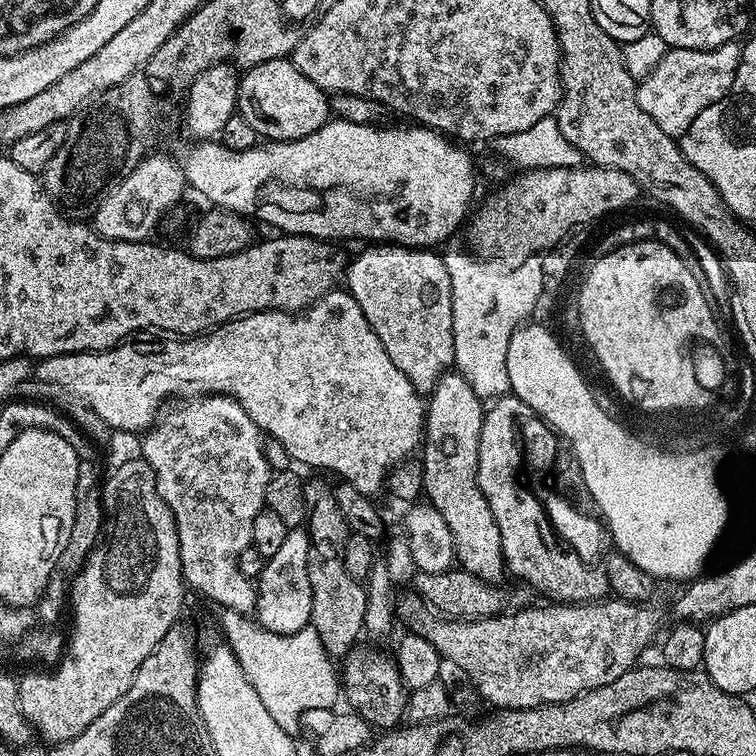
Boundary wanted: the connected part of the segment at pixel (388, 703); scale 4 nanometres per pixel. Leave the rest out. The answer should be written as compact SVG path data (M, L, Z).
M357 646L343 657L342 664L342 688L345 698L348 698L347 705L371 727L378 726L380 730L395 729L405 719L409 697L395 659L376 648Z

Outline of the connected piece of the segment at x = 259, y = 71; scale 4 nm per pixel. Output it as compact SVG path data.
M288 58L262 62L240 76L236 111L254 126L257 137L265 136L268 142L287 142L314 134L330 119L329 97Z

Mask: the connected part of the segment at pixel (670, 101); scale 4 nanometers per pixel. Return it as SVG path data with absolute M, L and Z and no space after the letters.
M733 42L723 44L710 50L686 50L685 48L669 48L668 52L650 70L645 80L636 85L638 106L666 130L673 138L678 138L714 102L718 102L730 90L734 82L734 74L738 70L741 45Z

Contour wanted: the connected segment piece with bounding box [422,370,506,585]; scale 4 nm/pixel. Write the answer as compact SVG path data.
M449 370L434 386L434 390L426 400L424 418L424 439L422 441L422 463L424 465L424 491L427 503L432 505L438 514L442 514L446 526L450 526L450 534L454 534L454 550L456 564L479 580L487 584L499 585L500 579L506 576L506 565L502 554L502 534L498 534L498 522L494 522L494 514L490 514L490 506L482 494L476 481L478 474L478 434L482 434L482 422L486 411L485 401L474 394L470 382L462 378L459 372Z

